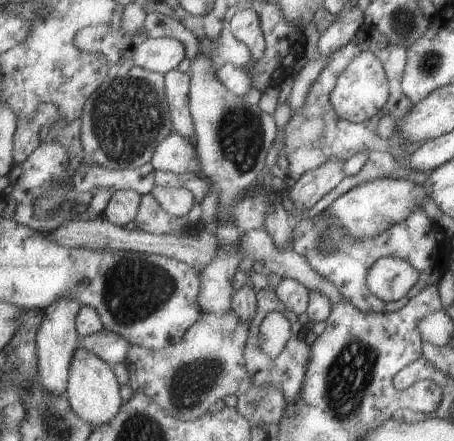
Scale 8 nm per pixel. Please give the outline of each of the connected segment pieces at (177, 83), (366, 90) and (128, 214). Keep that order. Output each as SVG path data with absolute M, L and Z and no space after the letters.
M172 69L165 74L165 91L174 132L186 138L195 133L194 121L189 109L190 81L189 72L183 73L178 69Z
M361 52L355 56L346 70L338 77L334 90L329 94L330 102L339 117L351 123L361 123L372 118L383 109L389 98L389 80L377 56L371 52Z
M125 190L113 192L109 203L102 213L105 217L124 227L128 222L137 218L137 212L140 210L142 194L136 191Z

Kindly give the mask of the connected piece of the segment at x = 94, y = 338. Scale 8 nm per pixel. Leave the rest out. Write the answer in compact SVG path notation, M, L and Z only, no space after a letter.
M102 329L100 332L81 337L80 347L94 351L107 363L125 363L131 344L123 336Z

